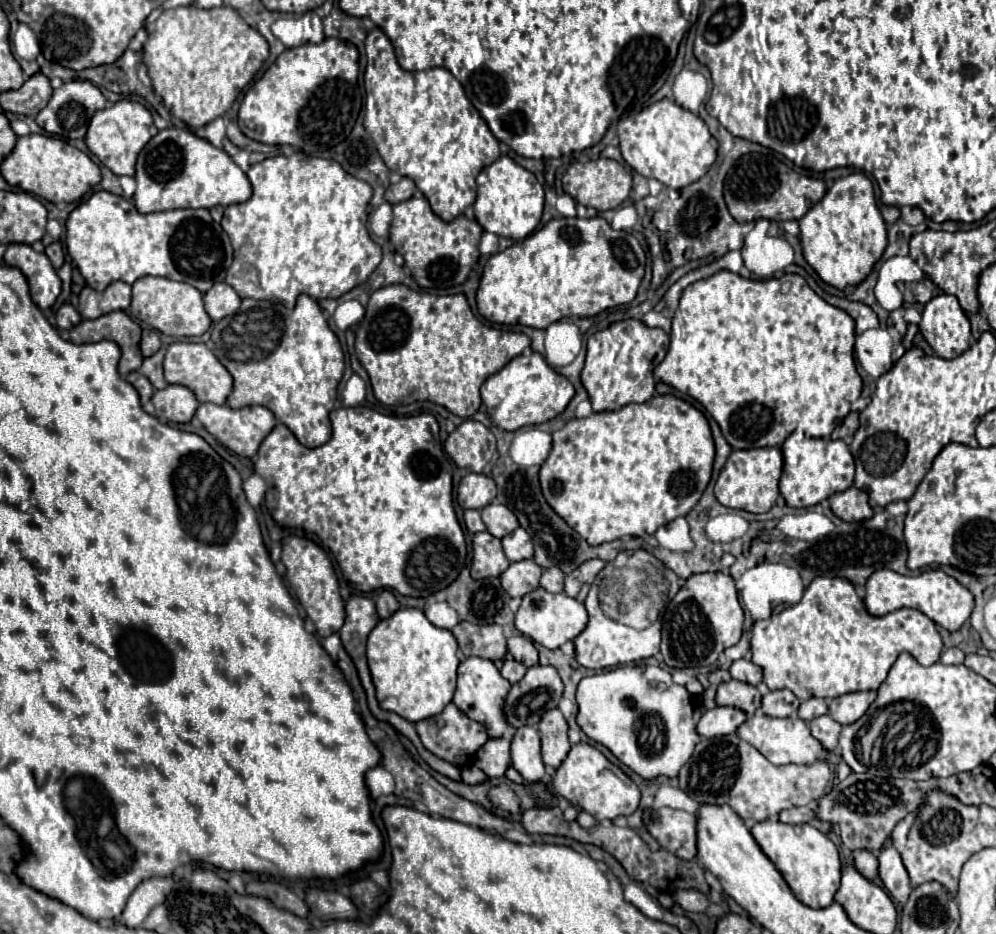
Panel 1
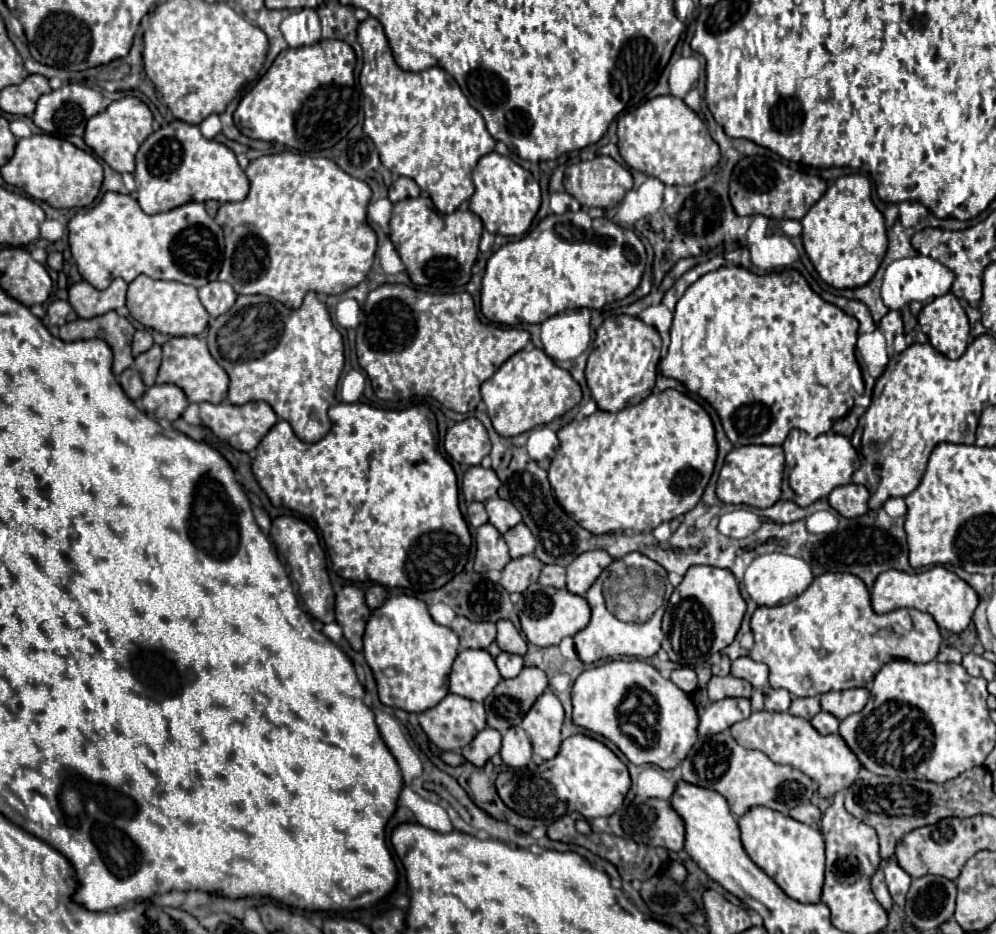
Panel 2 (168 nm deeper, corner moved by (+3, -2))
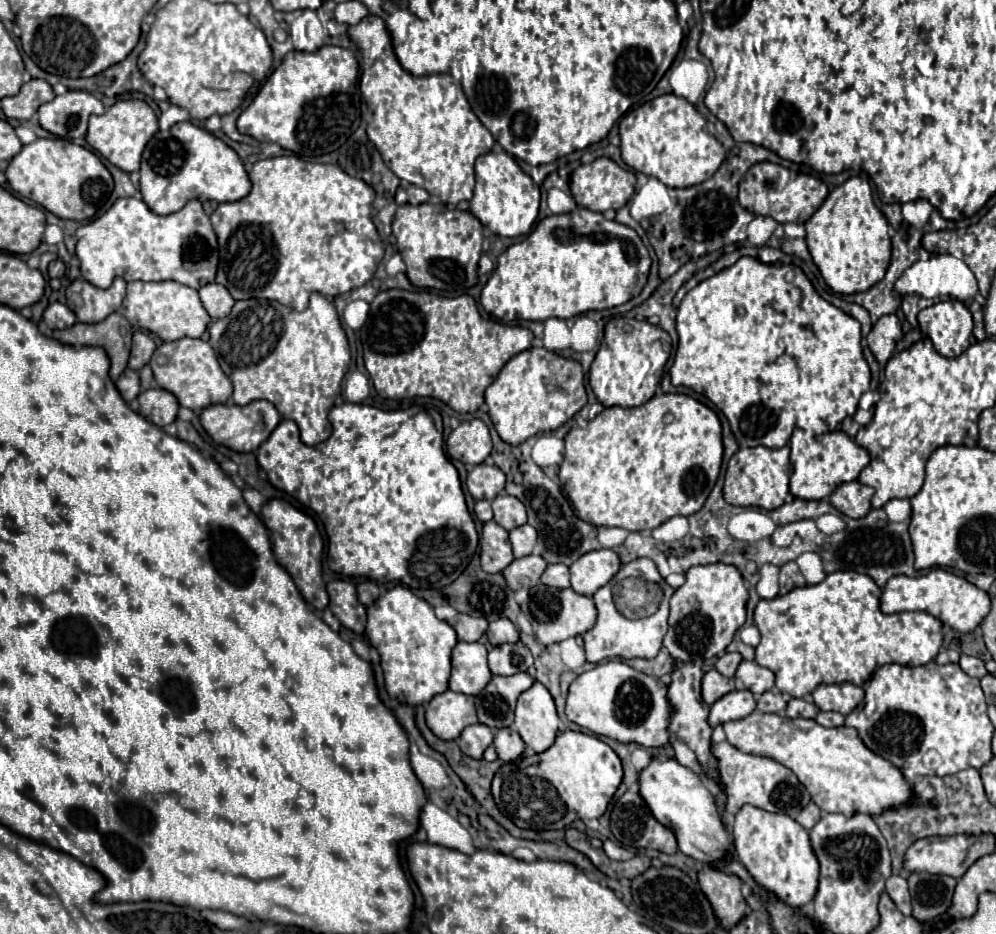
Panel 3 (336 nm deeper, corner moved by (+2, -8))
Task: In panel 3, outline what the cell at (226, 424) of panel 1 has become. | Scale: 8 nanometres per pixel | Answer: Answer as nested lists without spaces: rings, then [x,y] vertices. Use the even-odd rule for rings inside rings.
[[[254,400],[246,406],[236,406],[236,404],[214,404],[202,410],[200,422],[208,436],[222,446],[228,446],[236,452],[256,452],[258,446],[272,434],[272,430],[278,426],[282,416],[274,408],[272,402],[268,400]]]

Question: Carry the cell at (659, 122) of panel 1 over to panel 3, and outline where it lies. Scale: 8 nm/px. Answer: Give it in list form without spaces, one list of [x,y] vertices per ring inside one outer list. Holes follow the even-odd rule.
[[[676,94],[658,96],[640,108],[628,112],[618,123],[622,160],[646,176],[654,176],[670,188],[688,188],[708,180],[722,164],[726,150],[708,132],[702,114]]]

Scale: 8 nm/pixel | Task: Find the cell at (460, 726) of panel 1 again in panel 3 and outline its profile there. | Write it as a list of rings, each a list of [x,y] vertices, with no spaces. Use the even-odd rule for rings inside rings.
[[[446,690],[426,704],[426,724],[442,740],[456,740],[466,726],[476,722],[474,698],[468,694]]]

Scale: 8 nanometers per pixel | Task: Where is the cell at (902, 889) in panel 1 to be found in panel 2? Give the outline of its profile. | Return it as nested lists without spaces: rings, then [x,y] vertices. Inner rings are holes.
[[[891,858],[891,860],[885,862],[883,872],[885,872],[885,882],[887,882],[887,888],[889,888],[889,892],[891,892],[893,902],[903,908],[903,904],[905,904],[905,894],[907,894],[909,884],[911,884],[911,876],[897,864],[895,858]]]

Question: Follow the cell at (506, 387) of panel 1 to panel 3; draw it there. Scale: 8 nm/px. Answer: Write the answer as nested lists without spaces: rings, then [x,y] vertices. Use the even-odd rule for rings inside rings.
[[[528,348],[516,354],[486,388],[486,404],[492,424],[506,444],[518,446],[530,436],[552,432],[568,422],[584,404],[584,372],[580,362],[544,348]]]

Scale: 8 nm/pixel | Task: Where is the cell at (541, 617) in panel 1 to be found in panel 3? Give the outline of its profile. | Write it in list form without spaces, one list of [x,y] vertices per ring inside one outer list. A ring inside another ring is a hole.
[[[538,584],[530,588],[530,614],[532,614],[532,624],[538,632],[538,640],[542,644],[556,644],[566,638],[578,636],[588,632],[596,624],[598,610],[594,606],[592,596],[584,596],[574,592],[572,588],[554,588],[554,586],[544,586]]]

